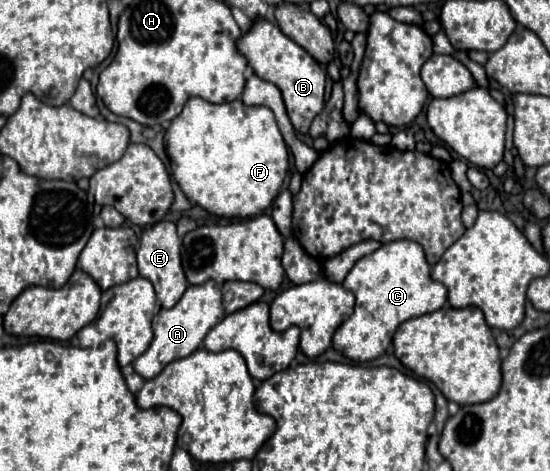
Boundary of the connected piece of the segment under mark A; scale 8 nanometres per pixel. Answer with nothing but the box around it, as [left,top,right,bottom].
[133,280,225,380]

